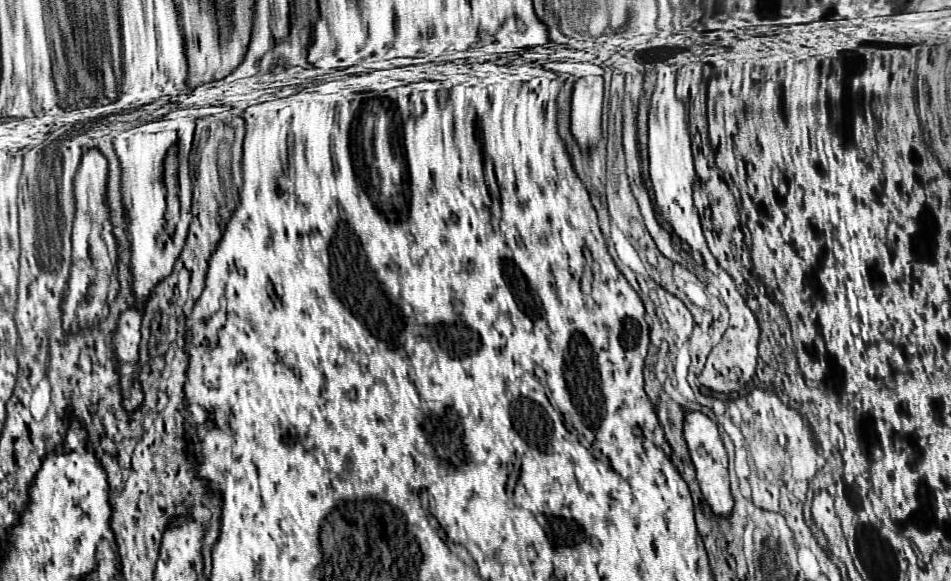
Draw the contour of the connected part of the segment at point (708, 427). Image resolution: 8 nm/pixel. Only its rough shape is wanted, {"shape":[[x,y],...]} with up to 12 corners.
{"shape":[[690,412],[684,422],[690,458],[716,516],[734,508],[728,456],[718,426]]}

